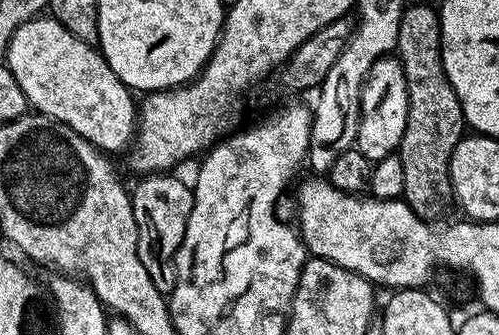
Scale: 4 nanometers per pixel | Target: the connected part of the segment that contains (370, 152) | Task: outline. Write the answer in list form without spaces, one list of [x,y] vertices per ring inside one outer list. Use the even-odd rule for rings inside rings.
[[[396,57],[377,59],[365,78],[361,90],[361,120],[357,130],[357,151],[369,159],[371,164],[394,154],[401,146],[401,138],[407,129],[407,77]]]

